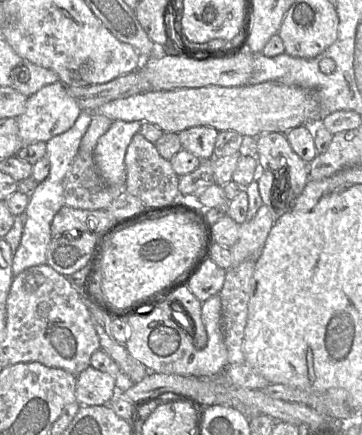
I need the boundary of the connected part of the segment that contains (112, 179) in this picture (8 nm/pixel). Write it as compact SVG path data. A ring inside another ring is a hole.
M113 120L94 148L93 158L98 172L113 191L124 190L126 150L141 125L140 121Z

